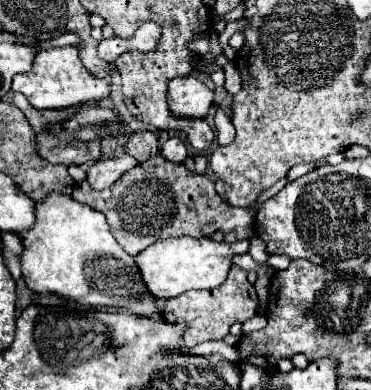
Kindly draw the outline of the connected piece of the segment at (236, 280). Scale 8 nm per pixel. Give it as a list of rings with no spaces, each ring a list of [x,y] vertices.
[[[232,265],[226,281],[220,287],[208,289],[208,291],[188,291],[180,297],[168,299],[162,305],[162,317],[168,323],[186,323],[188,325],[188,329],[184,333],[184,349],[188,351],[202,341],[224,339],[236,321],[244,323],[250,317],[254,317],[256,307],[258,307],[258,295],[256,295],[254,285],[248,283],[244,269]]]

